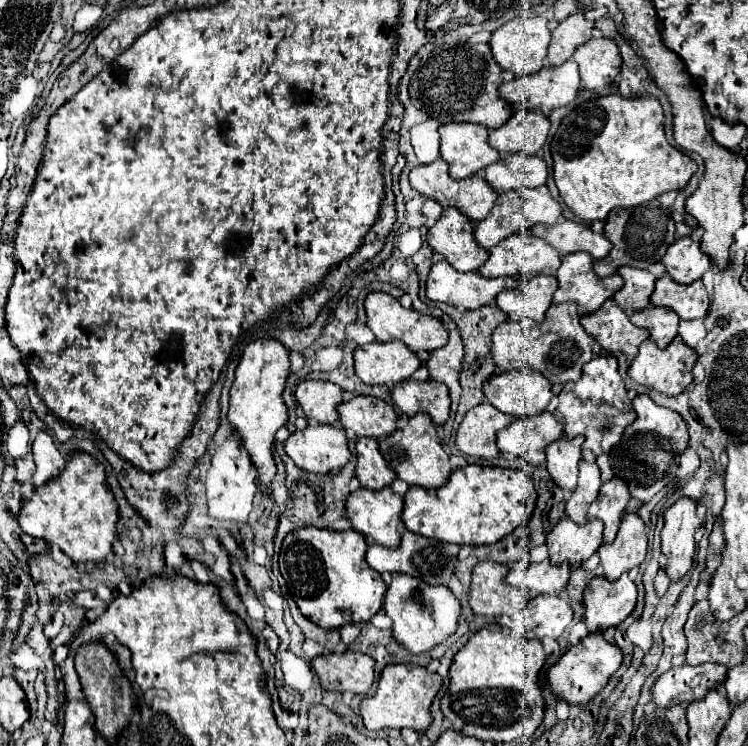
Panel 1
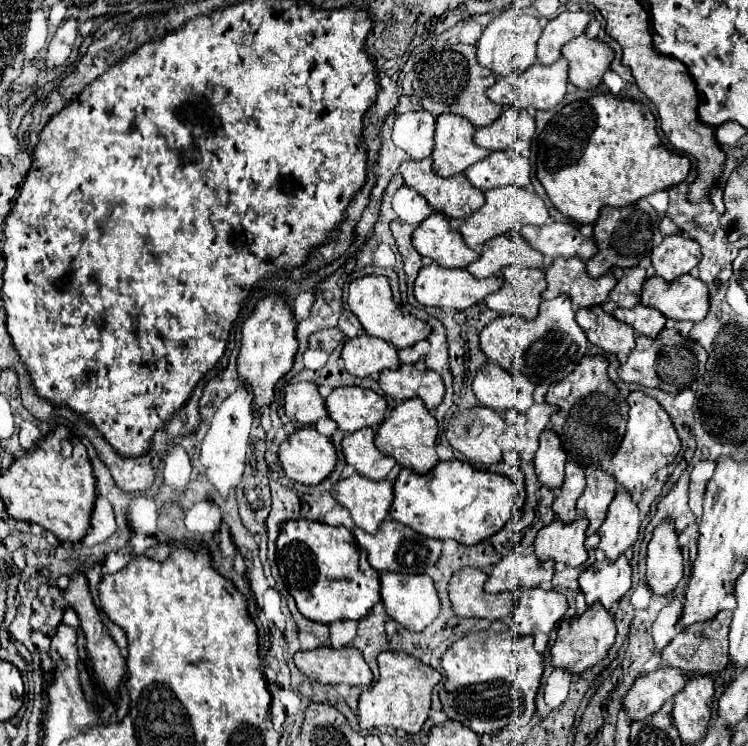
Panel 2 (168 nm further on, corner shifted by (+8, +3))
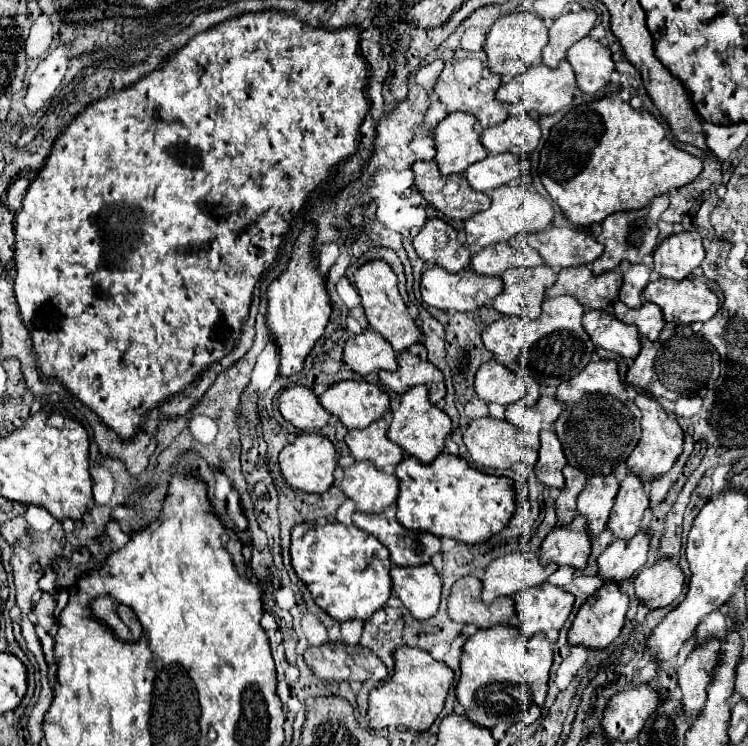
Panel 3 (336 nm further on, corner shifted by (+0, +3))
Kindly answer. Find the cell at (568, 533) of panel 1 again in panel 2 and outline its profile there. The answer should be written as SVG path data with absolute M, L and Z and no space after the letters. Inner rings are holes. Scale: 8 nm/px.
M579 518L571 524L553 520L549 526L541 528L535 538L535 554L541 562L555 560L567 566L581 566L587 560L587 550L583 546L587 530L587 518Z

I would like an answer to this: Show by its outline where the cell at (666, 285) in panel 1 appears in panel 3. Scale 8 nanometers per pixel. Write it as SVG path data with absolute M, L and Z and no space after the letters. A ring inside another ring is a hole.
M687 276L685 280L677 282L677 280L667 280L667 278L659 278L655 282L649 282L647 288L643 290L643 300L645 302L653 302L661 308L665 322L669 324L693 324L693 322L707 322L709 318L713 318L717 314L717 310L723 304L723 290L707 280L705 276Z

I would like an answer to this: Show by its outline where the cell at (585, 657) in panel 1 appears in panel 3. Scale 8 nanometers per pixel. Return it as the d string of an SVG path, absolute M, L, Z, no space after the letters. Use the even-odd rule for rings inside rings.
M605 582L593 596L589 596L583 606L579 608L573 626L569 630L569 644L571 646L585 646L585 648L605 648L607 644L613 642L613 638L617 638L621 634L621 628L625 624L625 614L627 614L627 606L629 606L629 596L625 592L621 592L619 584Z

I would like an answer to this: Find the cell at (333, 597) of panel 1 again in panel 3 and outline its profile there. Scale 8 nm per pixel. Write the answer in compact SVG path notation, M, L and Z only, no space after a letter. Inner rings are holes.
M315 522L297 524L291 532L291 560L299 580L311 590L313 600L337 622L345 620L369 620L373 612L381 610L391 596L391 576L389 576L389 550L369 532L357 526L343 526L339 522L327 522L323 526Z

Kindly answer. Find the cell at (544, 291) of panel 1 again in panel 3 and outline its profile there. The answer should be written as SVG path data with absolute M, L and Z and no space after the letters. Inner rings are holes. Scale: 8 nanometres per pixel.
M549 266L535 268L509 268L503 272L503 292L493 298L493 308L505 316L537 318L545 290L557 280L557 274Z

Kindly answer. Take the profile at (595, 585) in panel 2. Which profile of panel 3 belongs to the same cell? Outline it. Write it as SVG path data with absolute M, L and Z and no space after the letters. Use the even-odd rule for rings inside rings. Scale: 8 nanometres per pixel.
M639 530L631 540L613 540L599 556L599 574L603 580L621 582L639 572L647 562L651 536L647 530Z

